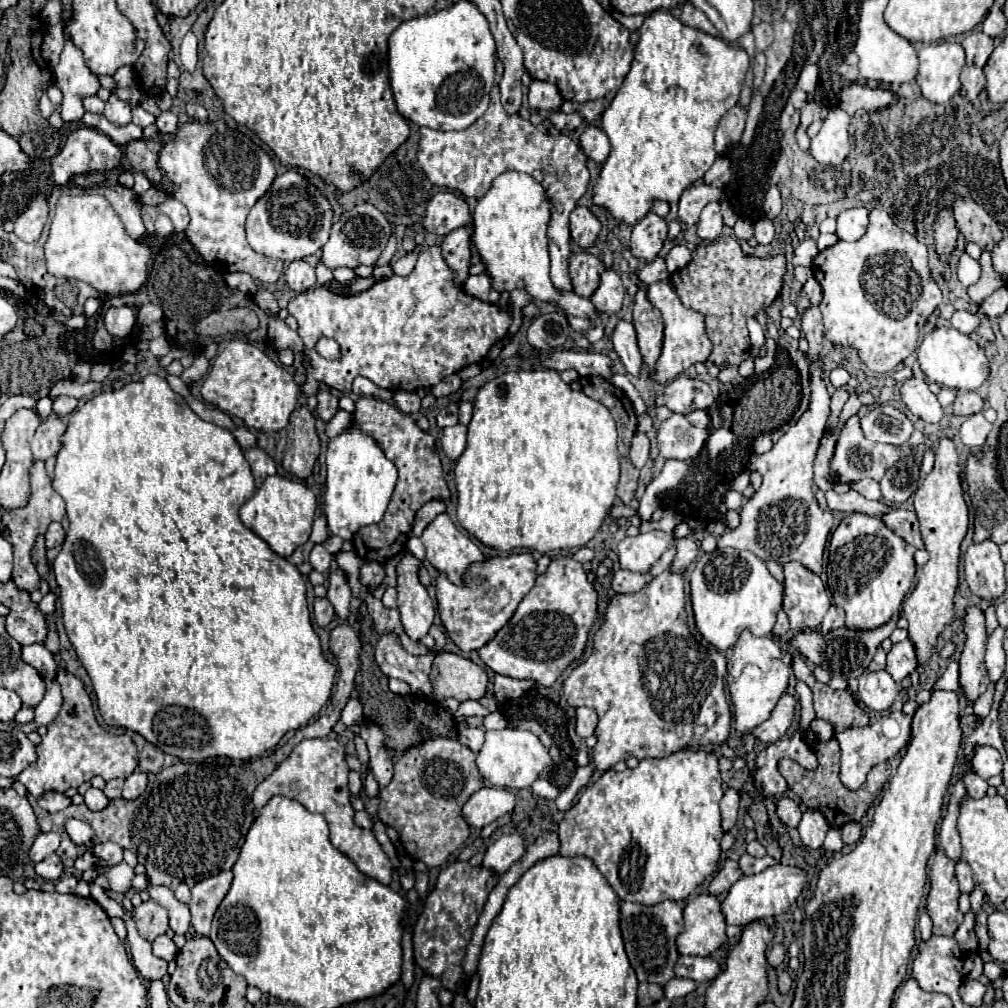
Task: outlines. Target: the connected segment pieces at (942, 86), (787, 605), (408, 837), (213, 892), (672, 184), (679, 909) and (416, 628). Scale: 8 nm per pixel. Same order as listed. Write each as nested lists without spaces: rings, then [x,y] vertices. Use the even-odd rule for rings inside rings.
[[[937,42],[919,50],[917,84],[931,102],[947,102],[959,92],[959,74],[965,66],[963,46],[957,42]]]
[[[789,562],[783,566],[785,572],[785,600],[783,608],[789,616],[791,630],[815,630],[825,612],[831,606],[829,594],[821,578],[799,562]]]
[[[431,738],[407,748],[395,762],[391,784],[379,790],[379,818],[399,832],[403,848],[429,868],[443,864],[469,836],[469,826],[461,816],[463,804],[483,788],[475,754],[453,738]]]
[[[227,870],[227,872],[213,876],[213,878],[201,880],[199,884],[195,884],[191,888],[191,898],[189,898],[187,906],[189,906],[191,916],[193,916],[191,924],[199,936],[209,934],[211,920],[213,920],[221,900],[229,892],[231,880],[233,880],[233,874],[231,874],[231,870]]]
[[[667,10],[651,12],[639,32],[641,36],[631,70],[609,108],[603,112],[601,126],[609,136],[611,154],[603,164],[593,190],[593,202],[597,206],[605,206],[617,220],[631,226],[651,210],[653,200],[677,202],[681,192],[695,180],[703,178],[703,174],[711,168],[717,158],[713,142],[717,124],[721,116],[737,104],[749,70],[749,56],[741,46],[731,46],[723,38],[685,26]]]
[[[665,900],[655,906],[621,902],[621,930],[625,950],[639,982],[665,986],[669,980],[675,978],[675,964],[679,960],[675,938],[683,932],[683,928],[683,906],[673,900]]]
[[[405,548],[403,558],[397,564],[397,604],[401,622],[411,640],[421,640],[435,618],[433,602],[419,582],[419,566],[421,560]]]

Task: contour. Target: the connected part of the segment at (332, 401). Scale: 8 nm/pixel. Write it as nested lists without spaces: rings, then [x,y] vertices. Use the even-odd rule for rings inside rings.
[[[325,390],[317,392],[317,400],[319,400],[317,416],[323,422],[329,422],[337,414],[337,410],[339,410],[339,400],[335,396],[331,396],[331,392],[325,392]]]

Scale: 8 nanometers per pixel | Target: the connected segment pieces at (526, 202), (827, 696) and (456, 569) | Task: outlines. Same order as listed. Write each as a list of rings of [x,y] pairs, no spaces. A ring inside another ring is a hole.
[[[503,172],[499,174],[493,182],[491,188],[485,192],[483,198],[477,200],[475,212],[473,212],[473,244],[477,252],[481,254],[481,260],[487,264],[487,274],[493,280],[493,288],[503,292],[503,290],[515,290],[515,288],[525,288],[535,300],[551,302],[555,300],[567,314],[579,316],[579,318],[589,318],[597,320],[599,312],[591,304],[589,298],[581,298],[575,292],[559,292],[551,278],[549,278],[549,250],[547,250],[547,226],[551,220],[551,202],[545,194],[545,188],[531,176],[519,174],[519,172]]]
[[[801,656],[793,658],[793,672],[797,680],[803,680],[813,690],[813,706],[817,718],[827,720],[833,726],[833,732],[867,726],[867,714],[857,706],[849,690],[831,690],[827,684],[817,682]]]
[[[449,514],[435,516],[433,522],[421,534],[423,546],[427,550],[427,560],[455,584],[461,582],[463,572],[471,562],[483,560],[481,550],[471,538],[461,532],[449,518]]]

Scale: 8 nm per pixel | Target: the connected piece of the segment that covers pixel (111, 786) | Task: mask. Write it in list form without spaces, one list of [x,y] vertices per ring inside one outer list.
[[[115,778],[115,780],[109,780],[107,782],[107,786],[105,786],[105,796],[109,798],[109,800],[113,800],[113,798],[119,798],[121,796],[121,788],[123,788],[123,778]]]

